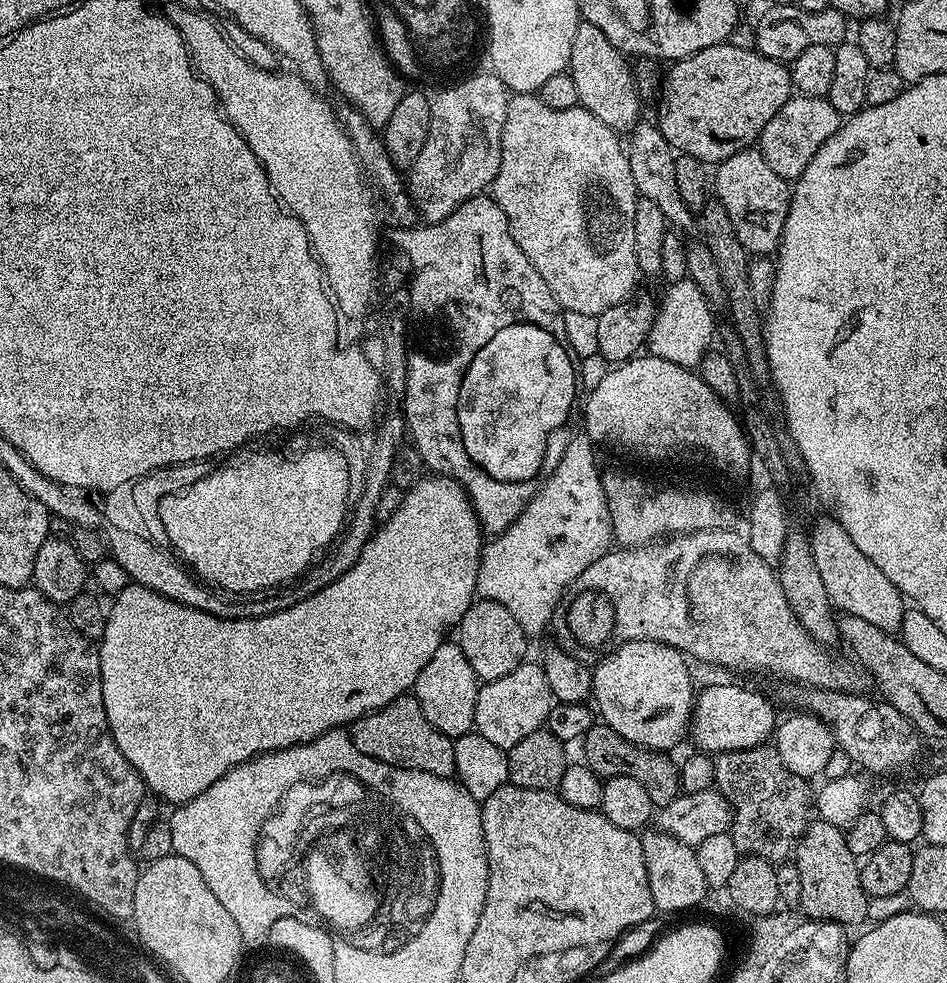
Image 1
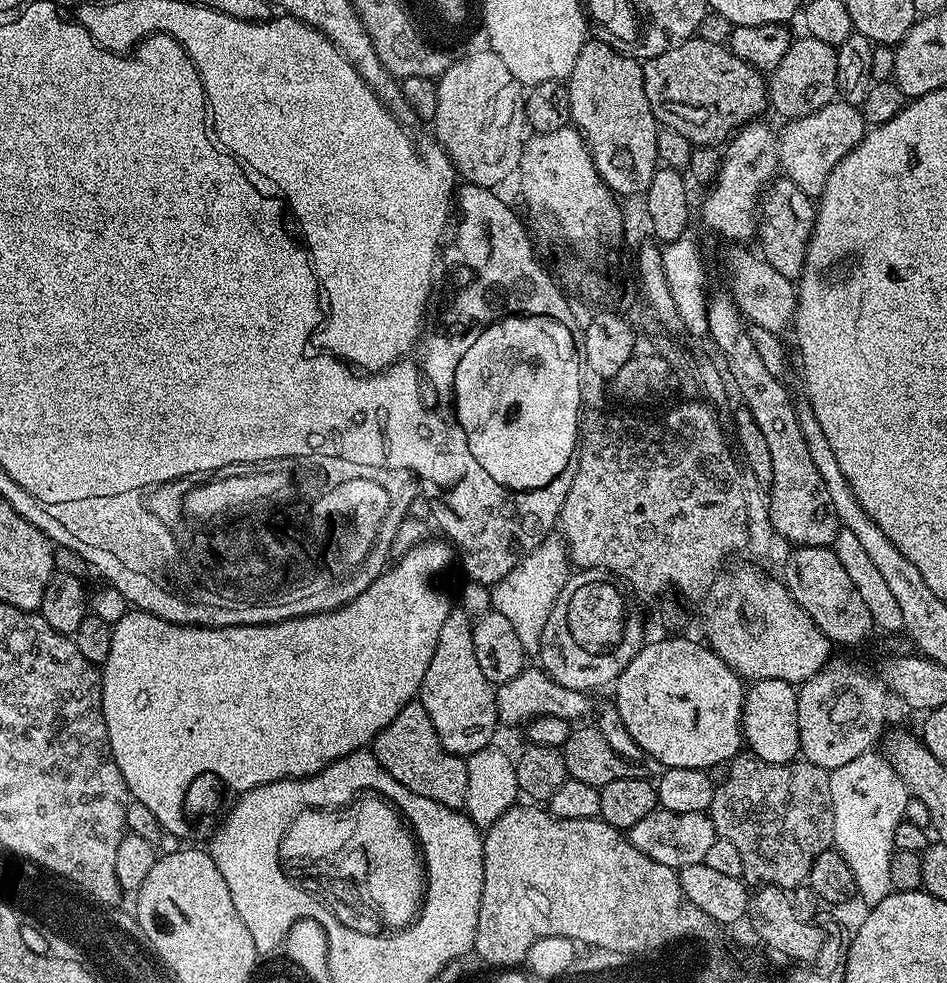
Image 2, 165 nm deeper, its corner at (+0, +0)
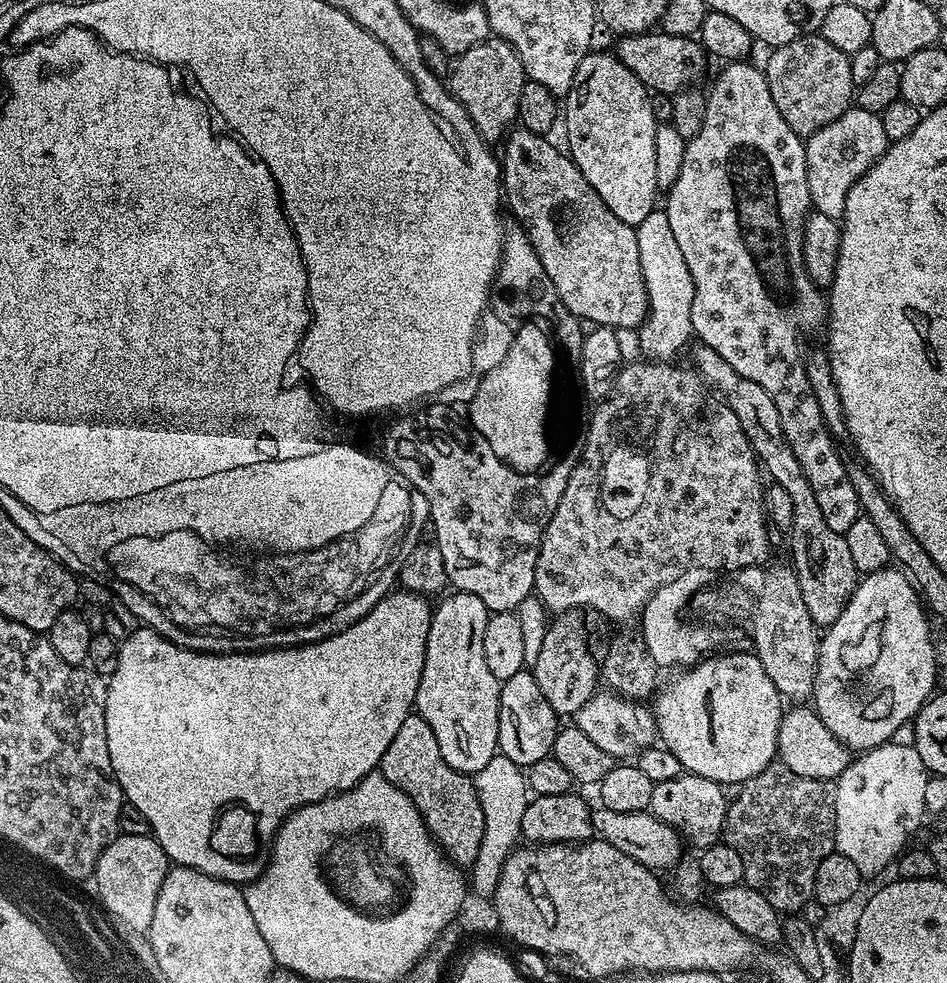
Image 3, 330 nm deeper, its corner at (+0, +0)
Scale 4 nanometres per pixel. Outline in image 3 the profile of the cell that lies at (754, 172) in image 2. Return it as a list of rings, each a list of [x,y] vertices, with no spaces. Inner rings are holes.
[[[728,62],[723,65],[720,77],[716,80],[712,92],[707,93],[707,106],[705,122],[702,128],[695,134],[692,140],[688,141],[686,154],[682,158],[682,170],[678,174],[678,182],[674,182],[671,188],[667,189],[668,205],[666,211],[670,218],[670,230],[682,249],[682,258],[686,258],[686,270],[690,270],[690,278],[694,278],[694,306],[690,306],[690,318],[692,319],[692,331],[695,339],[703,347],[714,350],[730,362],[738,374],[753,382],[758,382],[766,393],[774,400],[778,408],[778,415],[781,419],[782,430],[785,431],[786,440],[798,463],[802,466],[802,473],[813,487],[814,495],[818,498],[819,509],[822,510],[822,518],[826,520],[831,529],[845,533],[853,526],[856,519],[862,516],[858,494],[854,492],[854,485],[847,477],[847,466],[845,457],[840,457],[837,441],[828,432],[826,422],[822,418],[822,410],[818,410],[818,398],[814,398],[814,390],[810,388],[810,378],[806,378],[804,362],[806,351],[804,344],[800,341],[800,332],[816,332],[819,328],[825,327],[828,318],[828,301],[825,293],[816,287],[810,278],[810,274],[804,265],[804,222],[810,215],[812,208],[812,195],[810,186],[806,182],[806,150],[804,140],[790,126],[786,126],[786,118],[778,114],[778,106],[774,106],[774,98],[770,98],[768,83],[763,71],[755,68],[752,62]]]

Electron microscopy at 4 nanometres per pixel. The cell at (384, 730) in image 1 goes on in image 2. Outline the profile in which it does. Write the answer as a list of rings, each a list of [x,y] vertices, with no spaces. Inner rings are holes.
[[[419,699],[408,703],[398,714],[398,718],[394,718],[394,722],[390,722],[390,726],[386,726],[376,735],[371,742],[370,750],[374,754],[374,758],[378,758],[382,770],[386,770],[386,774],[390,774],[390,778],[394,778],[394,782],[402,782],[402,786],[406,786],[406,790],[414,790],[414,794],[422,794],[422,798],[430,798],[447,808],[460,810],[465,807],[467,802],[467,759],[444,749],[434,730],[434,722],[430,722],[430,714],[426,714],[426,706],[422,706]]]

